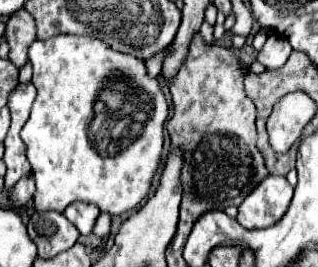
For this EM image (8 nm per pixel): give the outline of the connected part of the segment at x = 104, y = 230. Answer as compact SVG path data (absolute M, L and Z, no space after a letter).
M100 213L100 215L98 215L92 233L98 235L98 237L106 237L106 235L110 233L110 215L108 215L108 213Z

